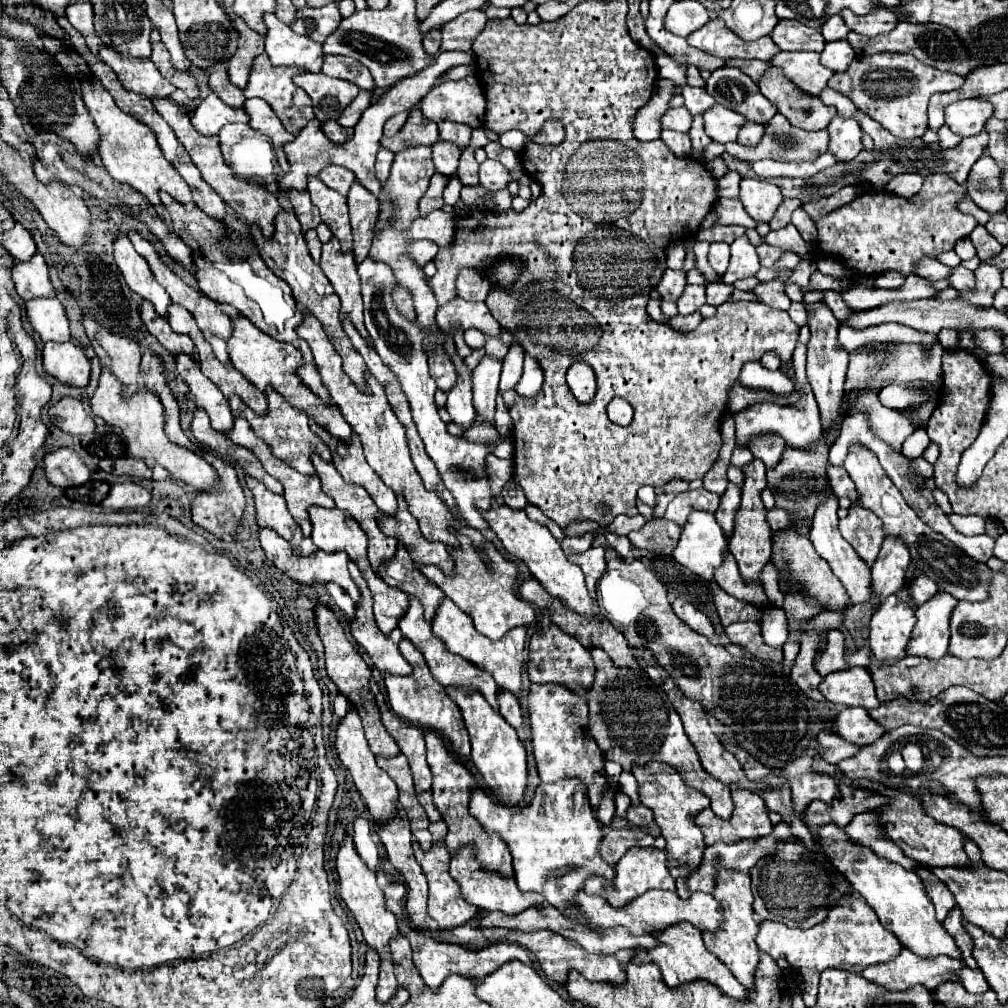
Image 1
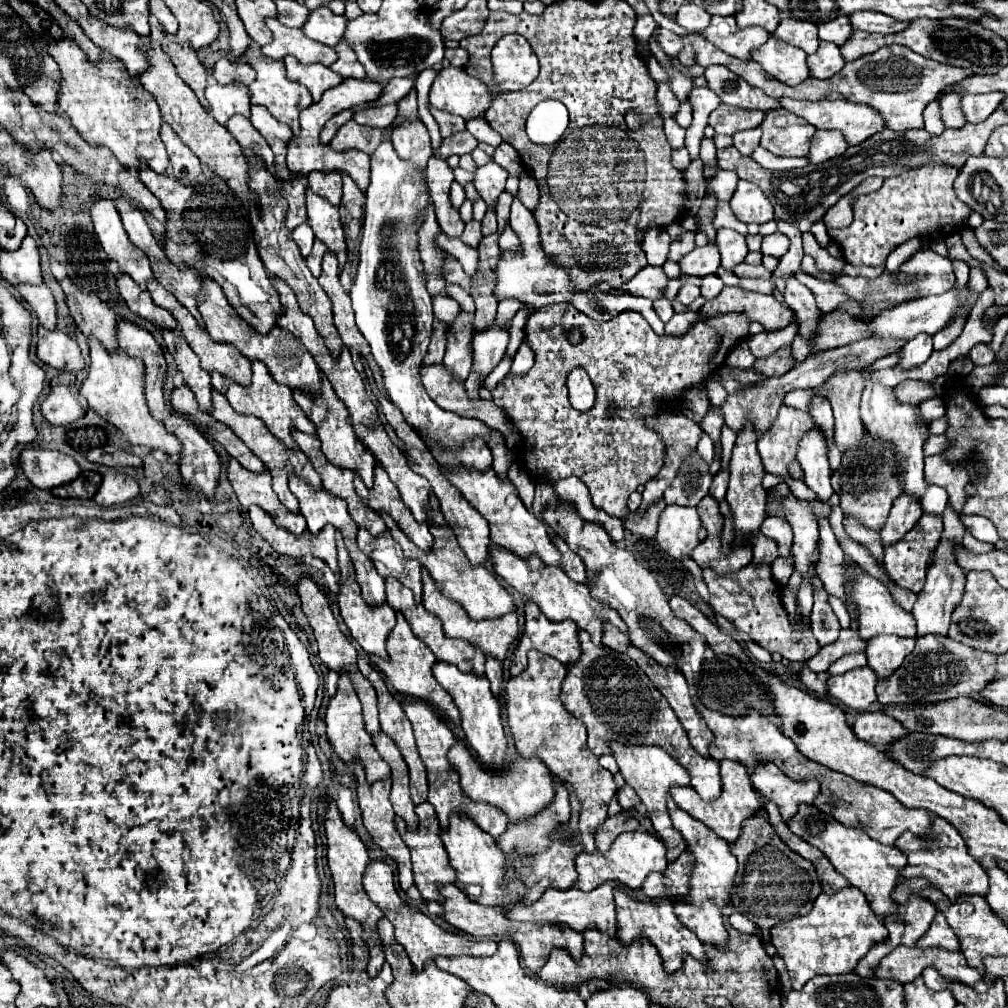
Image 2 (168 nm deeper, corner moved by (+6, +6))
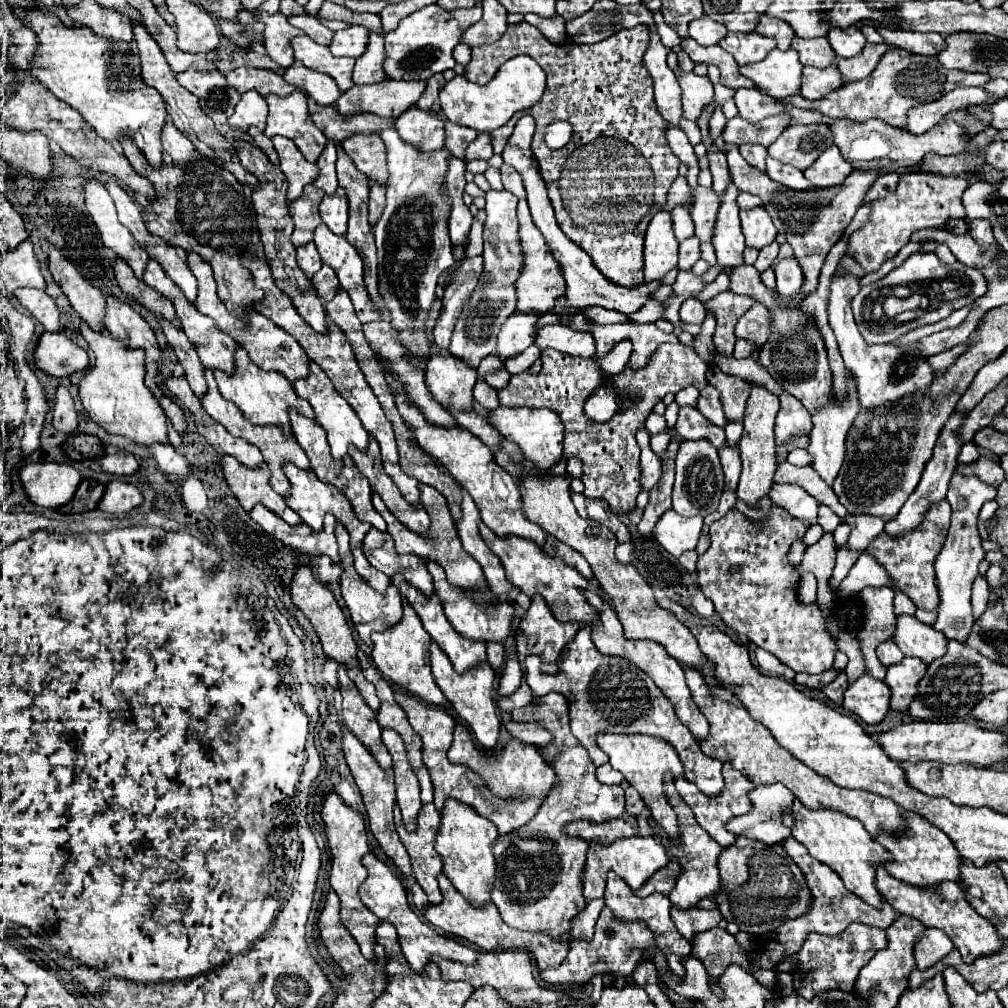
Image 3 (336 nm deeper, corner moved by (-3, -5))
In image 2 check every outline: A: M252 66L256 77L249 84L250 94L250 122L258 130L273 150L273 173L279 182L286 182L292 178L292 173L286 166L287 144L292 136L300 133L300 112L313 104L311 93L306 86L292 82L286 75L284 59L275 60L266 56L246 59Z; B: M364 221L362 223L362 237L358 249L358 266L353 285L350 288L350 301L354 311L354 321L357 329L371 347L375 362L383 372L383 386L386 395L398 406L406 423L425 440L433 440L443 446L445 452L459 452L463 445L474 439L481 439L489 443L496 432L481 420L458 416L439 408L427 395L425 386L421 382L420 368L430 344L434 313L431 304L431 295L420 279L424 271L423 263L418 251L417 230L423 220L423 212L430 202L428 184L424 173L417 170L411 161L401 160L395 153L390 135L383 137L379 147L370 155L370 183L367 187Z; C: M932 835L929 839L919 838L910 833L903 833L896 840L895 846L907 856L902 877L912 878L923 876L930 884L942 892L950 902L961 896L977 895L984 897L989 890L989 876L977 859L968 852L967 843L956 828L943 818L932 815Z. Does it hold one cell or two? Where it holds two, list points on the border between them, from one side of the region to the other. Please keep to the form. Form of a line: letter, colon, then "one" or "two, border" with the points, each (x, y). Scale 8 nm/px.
A: two, border (250, 105), (257, 103), (263, 106), (274, 117), (283, 121), (294, 134)
B: one
C: one

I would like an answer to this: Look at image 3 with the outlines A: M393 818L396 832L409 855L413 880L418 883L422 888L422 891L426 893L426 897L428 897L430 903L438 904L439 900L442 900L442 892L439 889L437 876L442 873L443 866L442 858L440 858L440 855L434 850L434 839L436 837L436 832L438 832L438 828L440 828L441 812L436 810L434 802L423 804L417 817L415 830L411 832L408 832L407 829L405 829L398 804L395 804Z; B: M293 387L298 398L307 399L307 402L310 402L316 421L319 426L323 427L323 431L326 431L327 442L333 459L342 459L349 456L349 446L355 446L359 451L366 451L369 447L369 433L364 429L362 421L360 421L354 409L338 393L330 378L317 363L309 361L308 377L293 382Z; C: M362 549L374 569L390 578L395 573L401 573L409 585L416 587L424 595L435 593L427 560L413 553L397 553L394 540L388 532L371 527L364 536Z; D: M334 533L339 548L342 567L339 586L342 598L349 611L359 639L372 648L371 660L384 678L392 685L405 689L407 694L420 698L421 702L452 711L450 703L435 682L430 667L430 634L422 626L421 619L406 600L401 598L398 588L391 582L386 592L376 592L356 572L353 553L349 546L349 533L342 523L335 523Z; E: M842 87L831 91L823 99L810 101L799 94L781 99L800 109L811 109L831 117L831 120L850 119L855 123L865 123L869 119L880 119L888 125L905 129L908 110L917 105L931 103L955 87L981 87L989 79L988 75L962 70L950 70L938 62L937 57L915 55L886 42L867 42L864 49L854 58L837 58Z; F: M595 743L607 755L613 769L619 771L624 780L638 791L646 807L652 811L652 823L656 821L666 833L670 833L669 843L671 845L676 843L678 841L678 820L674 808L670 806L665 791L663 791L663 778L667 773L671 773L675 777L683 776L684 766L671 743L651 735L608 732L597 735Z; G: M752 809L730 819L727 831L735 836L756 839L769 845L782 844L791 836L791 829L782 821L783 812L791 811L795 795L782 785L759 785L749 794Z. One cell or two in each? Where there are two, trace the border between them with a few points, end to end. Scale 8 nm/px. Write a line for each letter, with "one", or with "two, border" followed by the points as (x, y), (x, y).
A: one
B: one
C: one
D: two, border (402, 599), (402, 614), (397, 623), (385, 630), (375, 631), (370, 636), (372, 648)
E: two, border (889, 46), (874, 68), (865, 77), (843, 84)
F: one
G: one

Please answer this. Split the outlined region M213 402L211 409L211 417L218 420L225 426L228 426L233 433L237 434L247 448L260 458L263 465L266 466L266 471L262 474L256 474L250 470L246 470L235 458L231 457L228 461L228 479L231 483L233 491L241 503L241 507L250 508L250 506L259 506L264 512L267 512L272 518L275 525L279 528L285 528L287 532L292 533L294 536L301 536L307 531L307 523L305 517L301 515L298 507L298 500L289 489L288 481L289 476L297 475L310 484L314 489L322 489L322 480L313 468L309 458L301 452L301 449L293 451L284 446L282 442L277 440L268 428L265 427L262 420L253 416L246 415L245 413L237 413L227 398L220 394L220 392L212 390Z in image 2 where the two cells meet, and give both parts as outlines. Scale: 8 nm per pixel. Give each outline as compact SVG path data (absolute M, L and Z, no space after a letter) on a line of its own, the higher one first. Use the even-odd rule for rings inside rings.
M215 389L212 390L212 393L213 402L210 413L211 417L222 424L225 424L225 426L228 426L233 433L237 434L237 436L243 440L244 444L247 445L247 448L249 448L257 458L260 458L263 465L266 466L266 471L269 471L272 476L272 487L279 500L285 505L285 507L287 507L287 509L289 509L289 511L293 511L295 514L300 514L298 500L288 486L289 476L297 475L298 478L305 480L305 482L310 484L314 489L322 489L321 477L319 477L319 474L317 474L317 471L313 468L309 458L307 458L304 452L301 452L301 449L293 451L284 446L282 442L277 440L277 438L269 432L262 420L259 420L259 418L253 415L237 413L223 394L215 391Z
M235 458L228 463L228 479L241 507L259 506L267 512L275 525L285 528L294 536L301 536L307 531L305 517L289 511L279 500L272 487L272 476L269 471L256 474L246 470Z

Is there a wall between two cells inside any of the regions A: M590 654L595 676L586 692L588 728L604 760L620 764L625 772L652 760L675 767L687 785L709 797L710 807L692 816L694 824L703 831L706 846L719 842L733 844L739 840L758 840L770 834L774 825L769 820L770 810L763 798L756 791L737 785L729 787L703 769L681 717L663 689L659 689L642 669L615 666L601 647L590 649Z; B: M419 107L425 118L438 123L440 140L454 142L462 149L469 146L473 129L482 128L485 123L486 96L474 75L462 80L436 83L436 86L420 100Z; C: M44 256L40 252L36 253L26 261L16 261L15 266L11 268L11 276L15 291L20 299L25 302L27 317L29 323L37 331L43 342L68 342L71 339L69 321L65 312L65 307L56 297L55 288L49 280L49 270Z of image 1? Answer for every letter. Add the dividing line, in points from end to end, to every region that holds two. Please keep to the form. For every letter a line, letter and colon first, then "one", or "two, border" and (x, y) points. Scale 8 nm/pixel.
A: two, border (730, 787), (729, 793), (733, 801), (731, 815), (723, 819), (716, 815), (710, 807)
B: two, border (437, 122), (440, 119), (450, 119), (465, 123), (472, 129)
C: two, border (55, 297), (39, 296), (24, 301)

